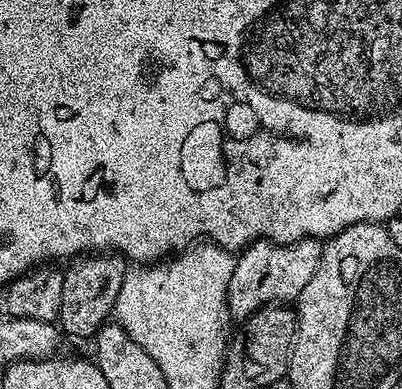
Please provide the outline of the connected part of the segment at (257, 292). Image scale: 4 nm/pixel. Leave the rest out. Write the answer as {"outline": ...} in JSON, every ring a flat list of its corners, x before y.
{"outline":[[301,239,291,244,277,244,272,240,257,240,242,250,228,282,228,314,244,321,264,306,294,302,311,281,321,260,324,246,320,240]]}

